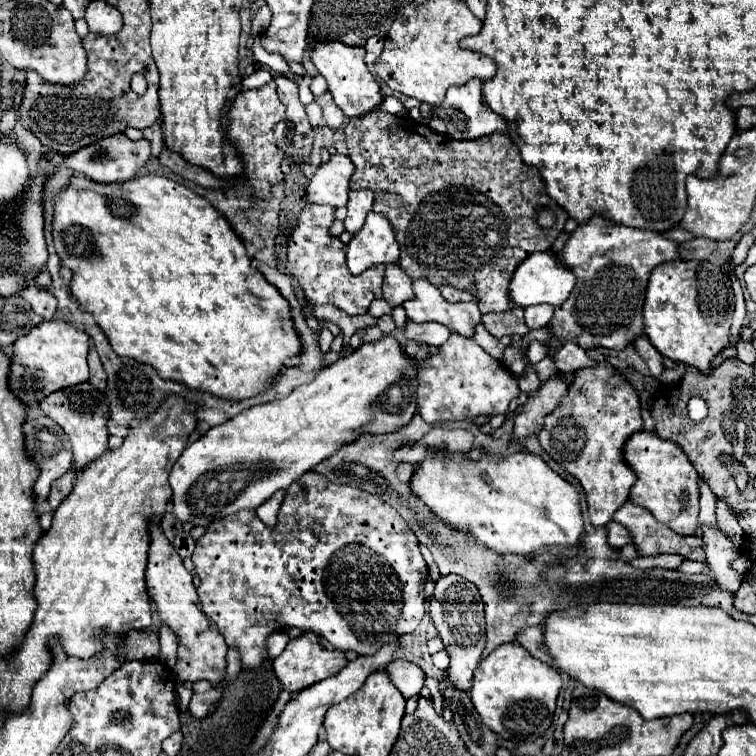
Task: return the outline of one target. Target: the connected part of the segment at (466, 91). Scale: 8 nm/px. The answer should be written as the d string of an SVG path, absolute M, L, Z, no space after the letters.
M474 78L460 88L450 88L446 100L434 112L448 126L448 136L472 140L492 132L508 132L508 122L492 112L482 98L482 80Z

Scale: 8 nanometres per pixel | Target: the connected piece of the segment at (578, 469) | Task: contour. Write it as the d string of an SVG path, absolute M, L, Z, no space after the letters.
M606 360L596 362L596 366L576 370L560 404L546 414L538 440L564 470L580 480L586 492L592 524L606 526L614 512L628 500L636 474L624 460L624 444L628 436L642 430L644 426L636 388Z

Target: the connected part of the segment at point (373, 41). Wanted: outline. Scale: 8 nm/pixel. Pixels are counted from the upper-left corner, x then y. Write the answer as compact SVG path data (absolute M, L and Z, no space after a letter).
M372 36L372 38L368 38L368 42L366 42L366 64L372 64L378 56L380 56L380 52L382 52L382 46L384 46L384 40L382 38L378 38L378 36Z

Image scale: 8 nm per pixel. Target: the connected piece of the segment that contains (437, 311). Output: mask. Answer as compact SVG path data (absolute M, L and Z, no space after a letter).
M426 278L414 280L414 298L402 306L412 322L440 322L462 336L472 336L482 314L476 302L448 302L436 284Z

